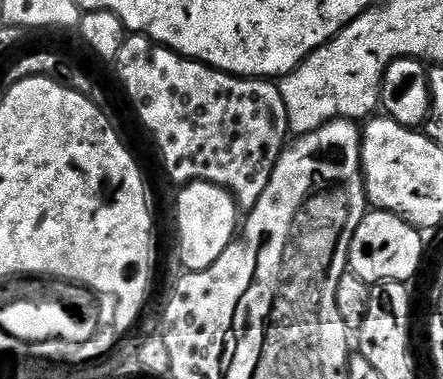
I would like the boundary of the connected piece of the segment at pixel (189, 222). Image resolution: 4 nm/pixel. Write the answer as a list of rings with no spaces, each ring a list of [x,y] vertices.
[[[190,181],[177,197],[177,253],[188,272],[203,271],[227,251],[239,233],[239,210],[233,194],[206,181]]]

